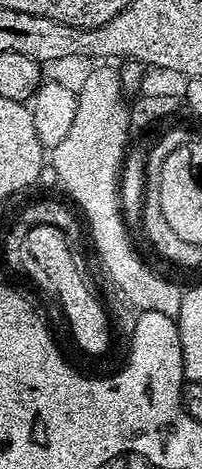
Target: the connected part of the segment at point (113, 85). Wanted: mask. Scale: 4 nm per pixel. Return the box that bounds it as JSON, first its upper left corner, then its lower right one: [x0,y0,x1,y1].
[50,65,183,316]

